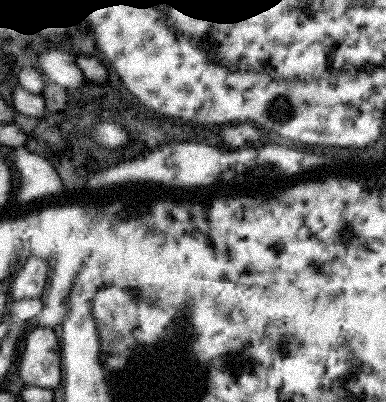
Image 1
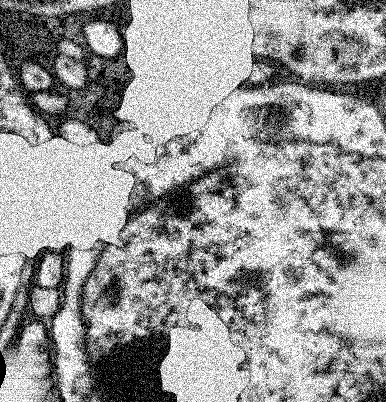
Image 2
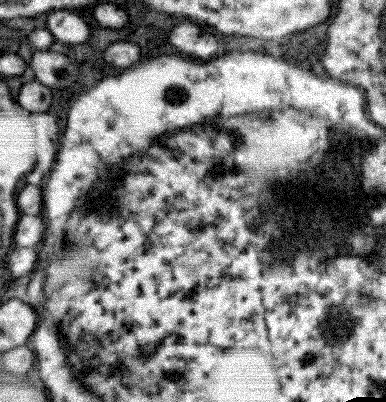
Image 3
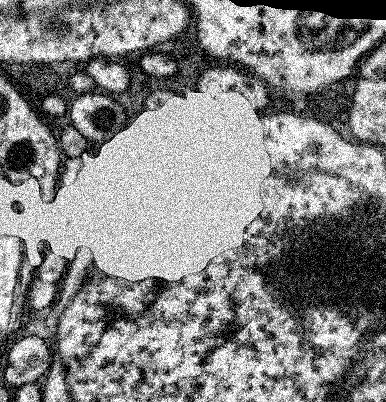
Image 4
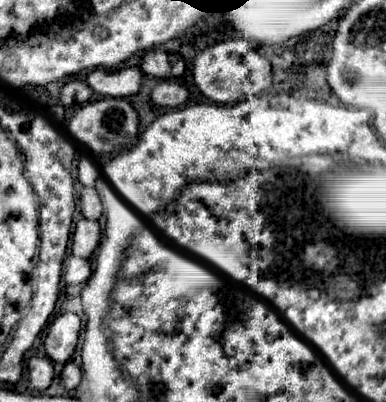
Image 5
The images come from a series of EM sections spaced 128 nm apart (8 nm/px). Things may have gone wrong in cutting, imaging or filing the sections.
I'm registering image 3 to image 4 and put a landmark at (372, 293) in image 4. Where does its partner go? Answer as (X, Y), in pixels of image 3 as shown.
(354, 227)

